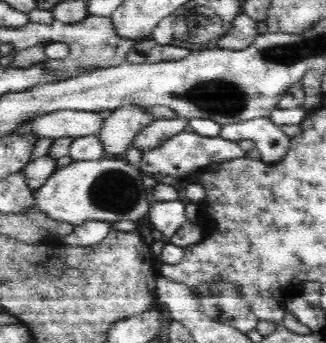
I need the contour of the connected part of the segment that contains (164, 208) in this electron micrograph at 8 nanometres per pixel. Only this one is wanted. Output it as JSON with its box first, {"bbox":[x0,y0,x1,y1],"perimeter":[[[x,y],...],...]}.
{"bbox":[150,201,187,239],"perimeter":[[[162,201],[150,209],[150,226],[171,239],[182,225],[187,223],[186,204],[183,201]]]}

